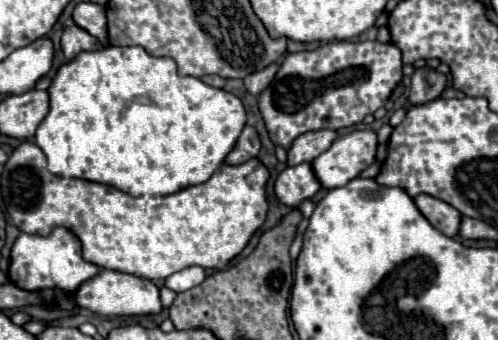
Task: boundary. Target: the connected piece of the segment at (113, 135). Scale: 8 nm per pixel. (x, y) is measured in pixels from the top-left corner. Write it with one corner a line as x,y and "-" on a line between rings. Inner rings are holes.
104,47
100,51
82,53
58,69
48,93
50,111
36,131
36,145
48,157
48,171
60,177
78,177
104,183
130,195
148,193
154,197
164,197
208,181
222,165
224,157
234,149
246,125
246,111
236,95
210,87
196,77
178,75
174,59
148,55
142,47
-
132,97
148,97
158,109
164,111
160,123
164,129
160,137
134,137
128,131
122,115

